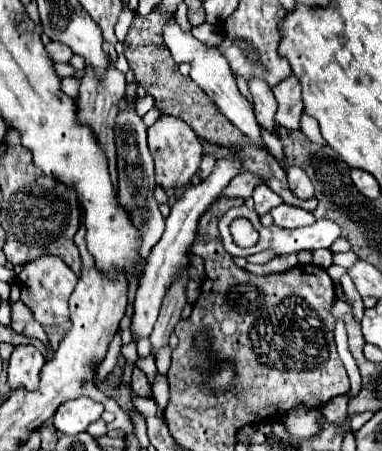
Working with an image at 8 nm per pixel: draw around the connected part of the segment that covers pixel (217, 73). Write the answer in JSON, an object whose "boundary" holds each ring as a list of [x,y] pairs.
{"boundary":[[[170,17],[164,25],[164,31],[162,31],[162,37],[164,37],[164,45],[168,47],[168,51],[172,53],[172,59],[180,65],[180,63],[188,63],[190,65],[190,79],[218,105],[220,113],[234,125],[238,127],[244,135],[248,135],[252,141],[256,143],[262,143],[262,137],[260,137],[260,125],[256,123],[256,117],[254,117],[254,109],[252,105],[248,103],[248,99],[238,91],[236,87],[236,79],[232,75],[232,69],[226,61],[226,57],[214,49],[214,47],[208,47],[204,43],[200,43],[190,31],[184,31],[176,17]]]}

